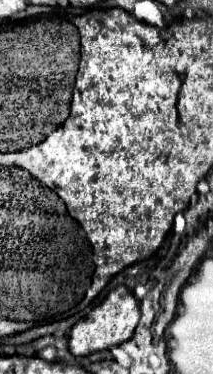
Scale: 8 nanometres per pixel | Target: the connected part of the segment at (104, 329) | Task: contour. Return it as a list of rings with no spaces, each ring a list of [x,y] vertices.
[[[119,285],[105,297],[101,305],[91,309],[87,317],[83,317],[73,325],[69,333],[69,351],[75,357],[83,357],[93,351],[103,351],[113,345],[121,345],[133,337],[133,331],[139,325],[139,319],[141,319],[139,301],[135,299],[133,291],[129,291],[125,285]]]

